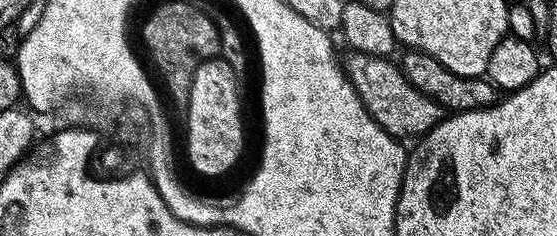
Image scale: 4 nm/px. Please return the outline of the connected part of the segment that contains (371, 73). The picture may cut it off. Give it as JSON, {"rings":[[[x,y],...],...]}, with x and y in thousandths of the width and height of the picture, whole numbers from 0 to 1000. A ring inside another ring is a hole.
{"rings":[[[636,216],[621,229],[612,288],[630,339],[630,360],[641,386],[648,436],[662,470],[662,487],[679,521],[693,564],[702,568],[711,589],[724,581],[750,585],[761,564],[768,564],[777,534],[794,513],[799,492],[799,466],[770,403],[756,403],[734,335],[727,335],[722,288],[715,271],[707,275],[707,254],[691,242],[671,242]]]}

